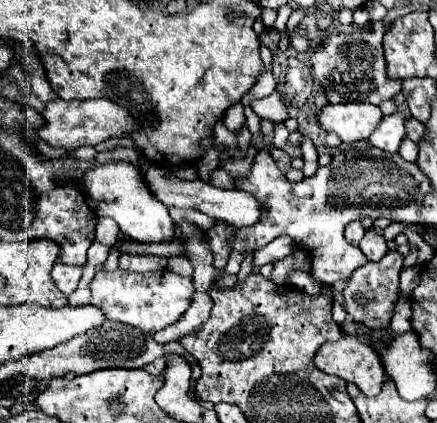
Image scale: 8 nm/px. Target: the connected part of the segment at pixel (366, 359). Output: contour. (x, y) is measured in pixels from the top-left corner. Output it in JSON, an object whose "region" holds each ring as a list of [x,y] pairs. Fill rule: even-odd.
{"region":[[[344,335],[340,341],[336,343],[324,343],[318,353],[316,353],[316,359],[314,359],[316,367],[328,375],[338,375],[340,379],[348,381],[348,383],[354,383],[364,395],[368,397],[374,397],[380,393],[380,387],[384,383],[384,367],[380,363],[380,357],[378,353],[368,345],[368,343],[362,343],[358,337],[354,335]]]}

